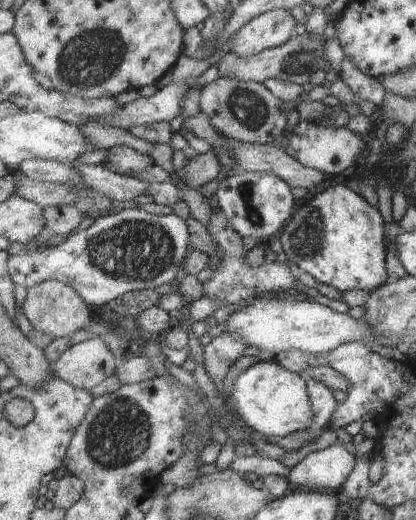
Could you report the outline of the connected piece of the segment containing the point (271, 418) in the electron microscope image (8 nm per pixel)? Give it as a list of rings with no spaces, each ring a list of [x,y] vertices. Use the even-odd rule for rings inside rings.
[[[262,357],[243,371],[234,381],[230,401],[244,427],[250,427],[261,437],[283,437],[295,431],[308,431],[316,409],[308,395],[307,378],[294,370],[282,367],[269,357]]]

